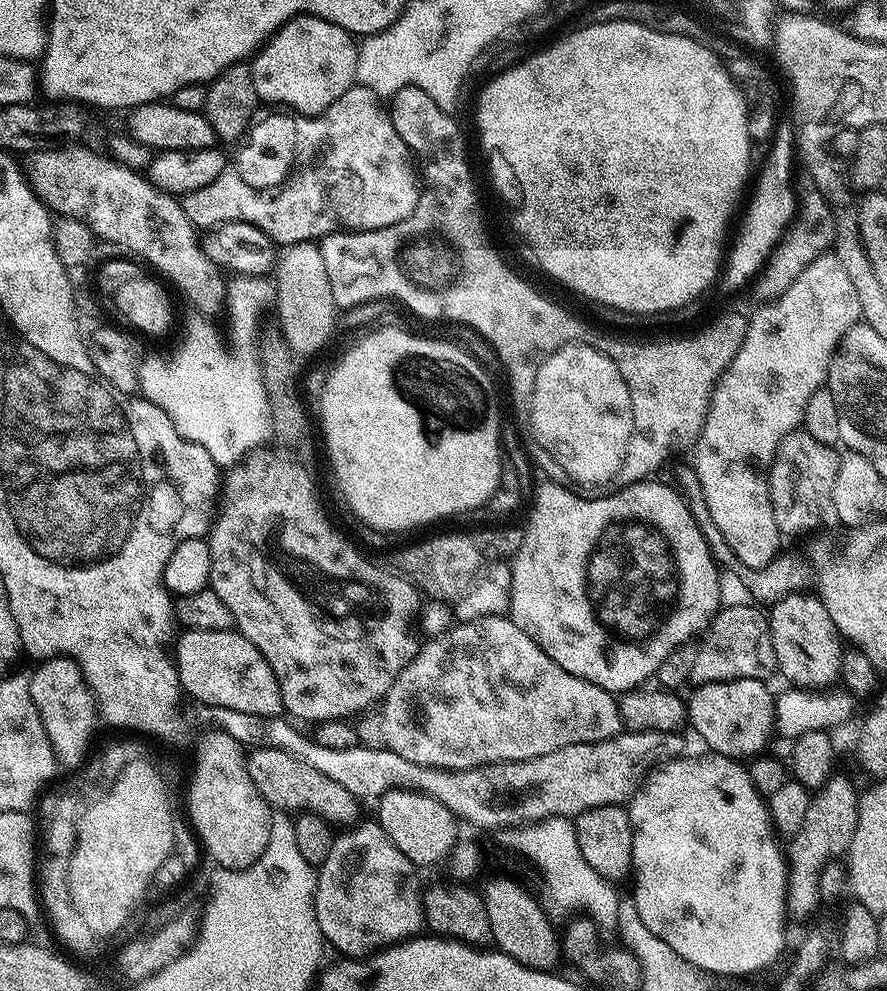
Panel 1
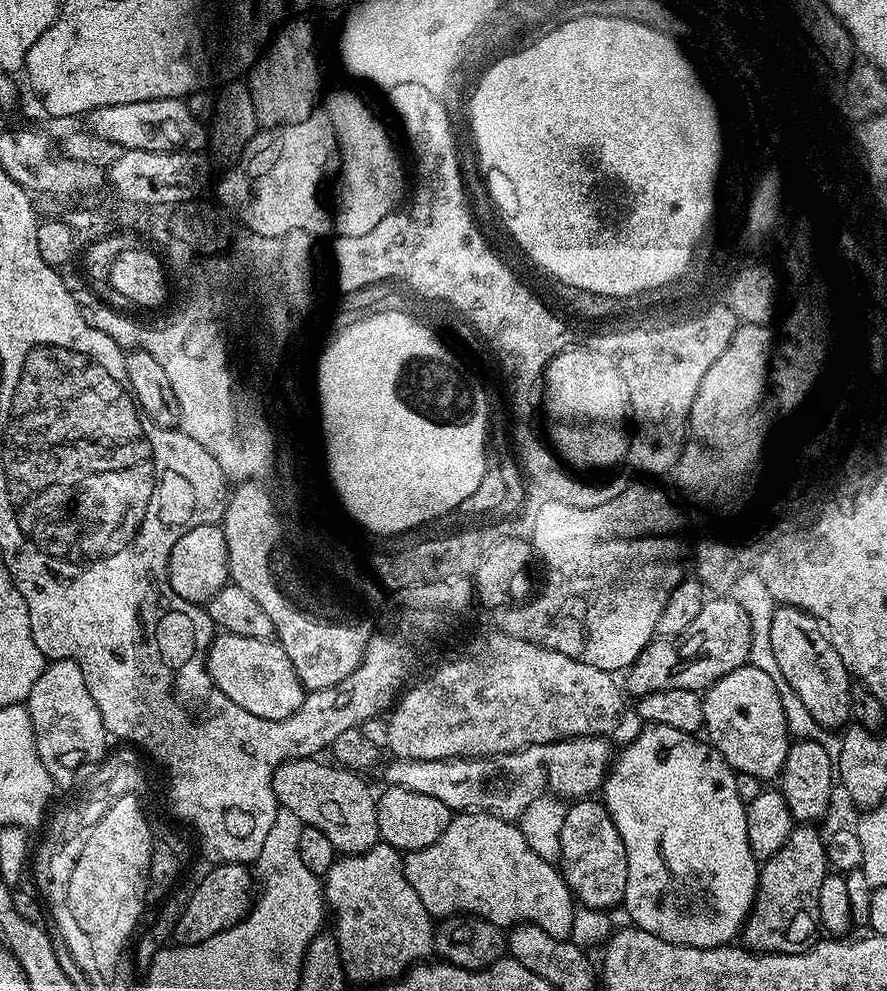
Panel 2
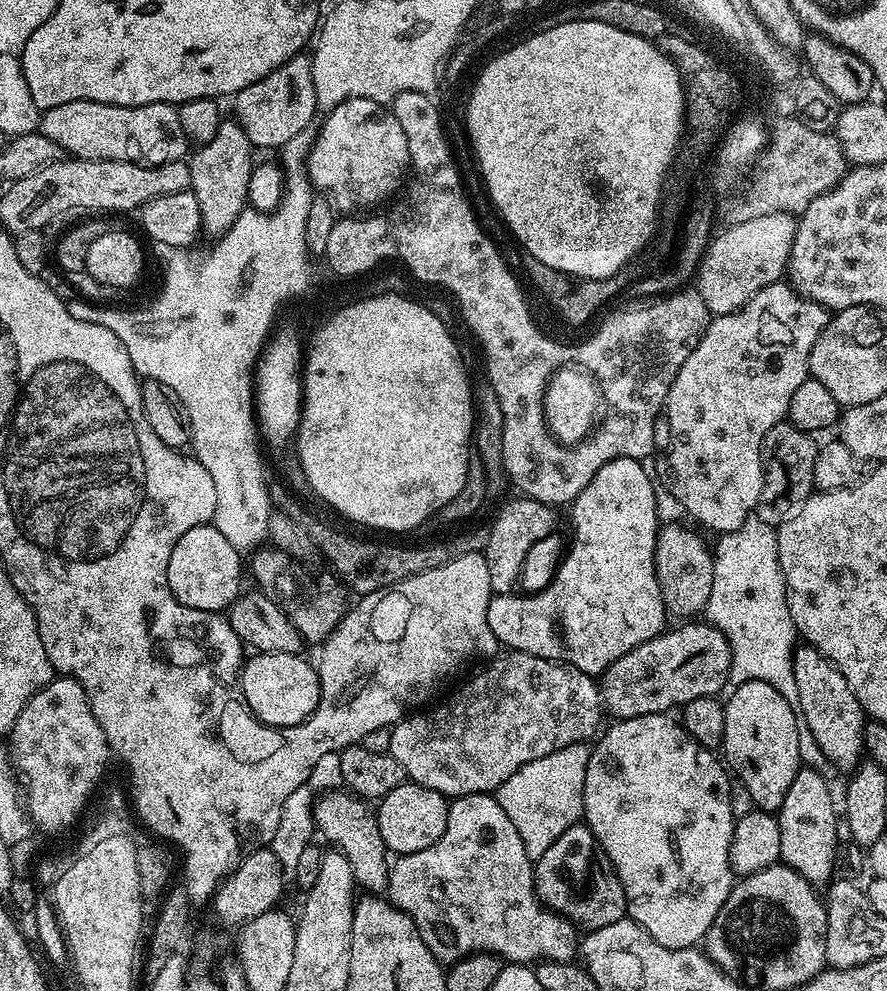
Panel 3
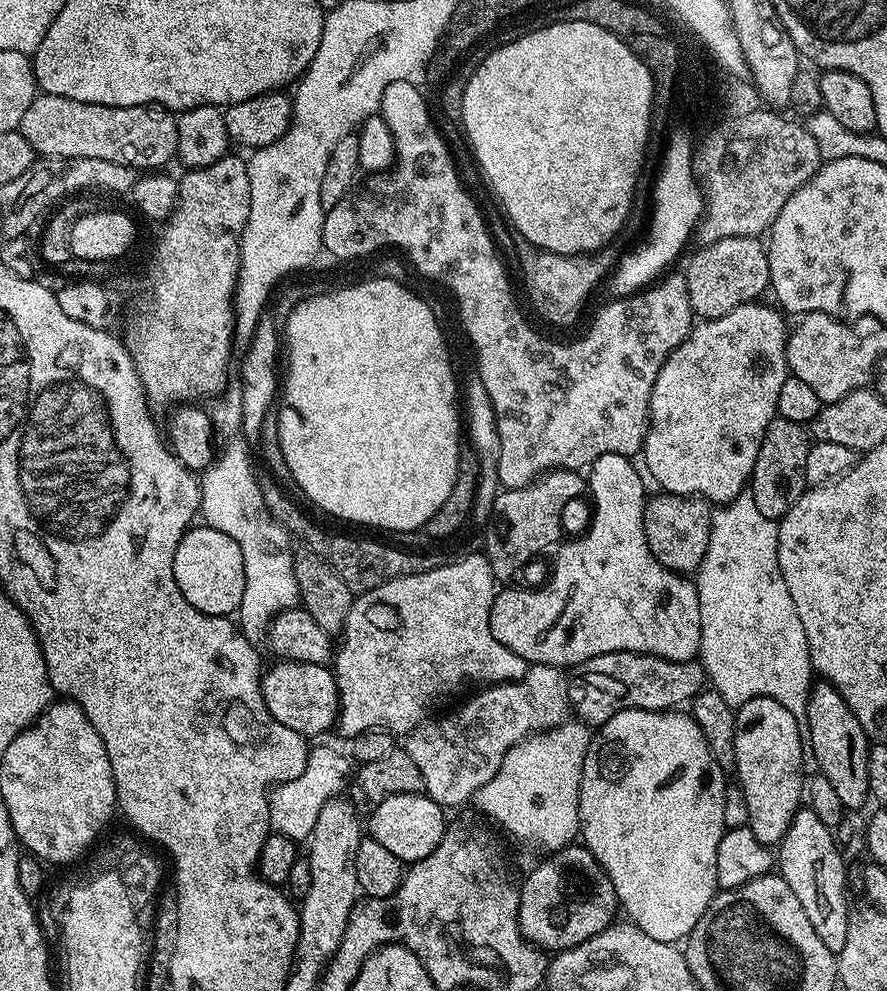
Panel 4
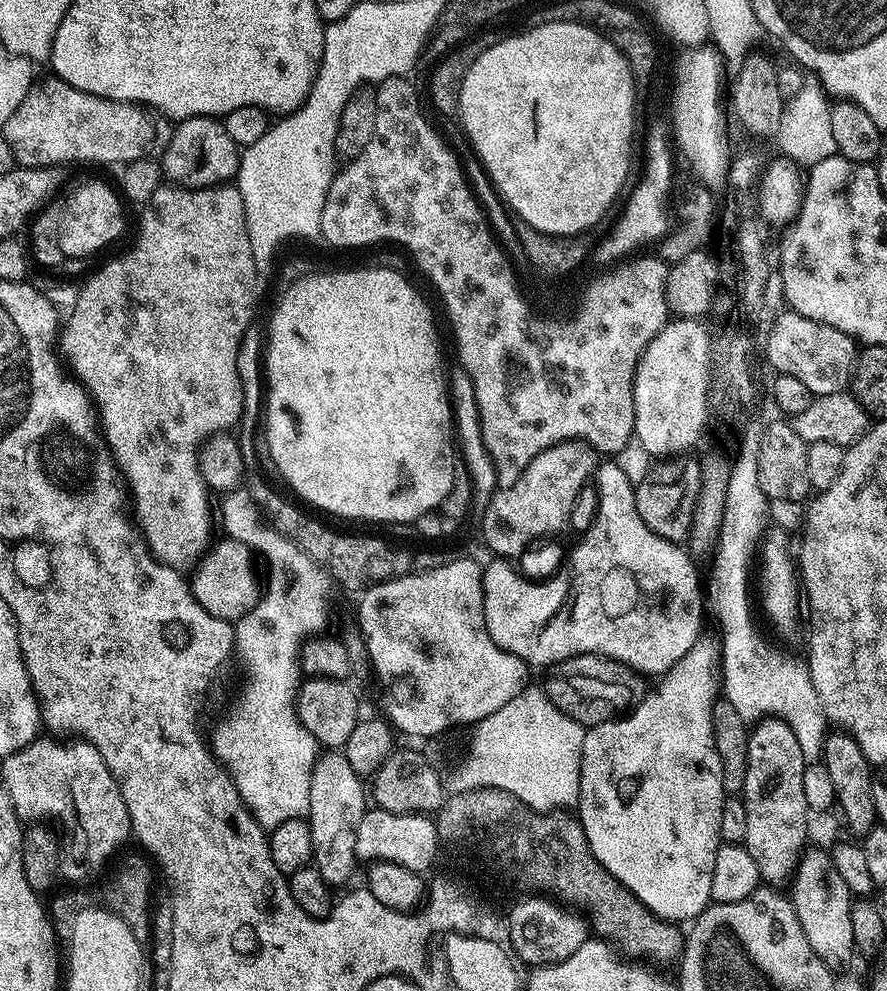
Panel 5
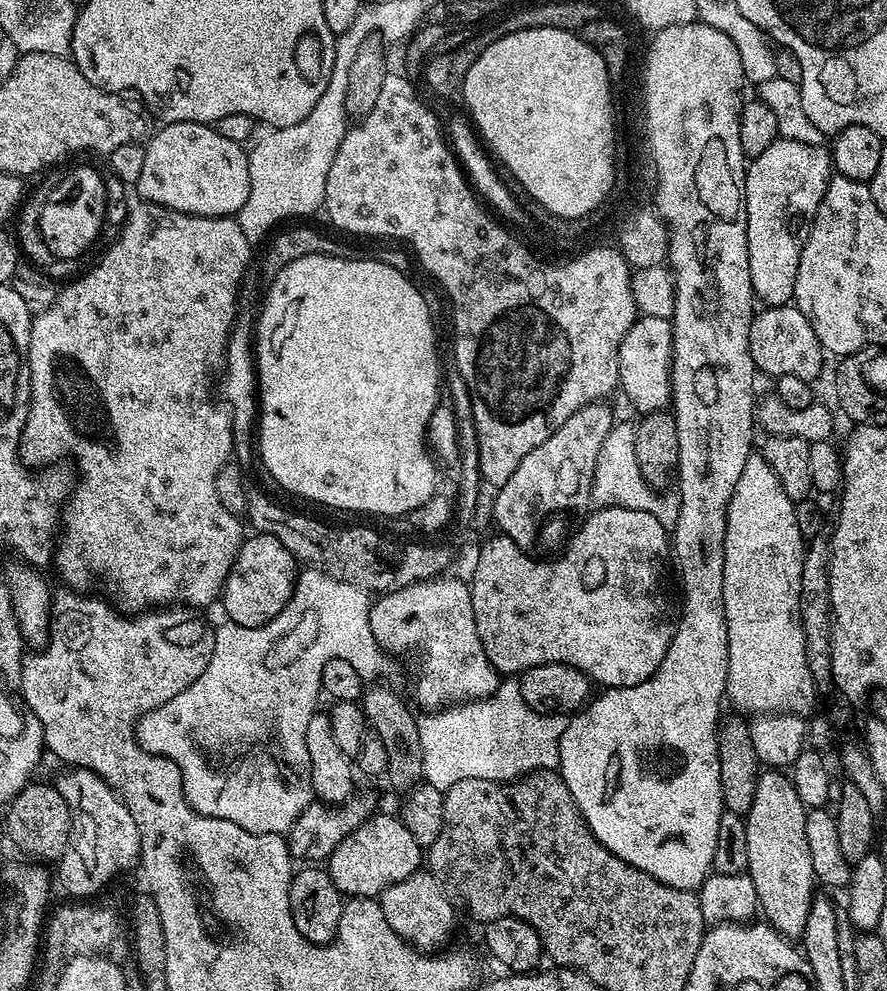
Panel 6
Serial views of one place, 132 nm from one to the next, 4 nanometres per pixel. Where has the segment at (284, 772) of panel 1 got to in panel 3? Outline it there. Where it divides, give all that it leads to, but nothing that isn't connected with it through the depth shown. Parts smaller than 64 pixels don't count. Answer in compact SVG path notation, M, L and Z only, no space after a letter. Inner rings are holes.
M332 790L321 796L324 797L315 801L312 810L319 835L324 835L332 843L329 845L339 850L350 862L350 870L354 870L357 885L365 893L383 893L388 886L390 853L382 842L382 830L378 830L375 811L347 790Z

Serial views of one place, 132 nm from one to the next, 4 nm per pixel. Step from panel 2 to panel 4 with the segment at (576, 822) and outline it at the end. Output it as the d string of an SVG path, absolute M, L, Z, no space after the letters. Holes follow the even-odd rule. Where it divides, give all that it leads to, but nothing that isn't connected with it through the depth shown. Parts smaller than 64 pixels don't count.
M583 843L555 849L525 880L519 881L518 922L524 939L548 954L578 946L606 930L618 916L614 882Z

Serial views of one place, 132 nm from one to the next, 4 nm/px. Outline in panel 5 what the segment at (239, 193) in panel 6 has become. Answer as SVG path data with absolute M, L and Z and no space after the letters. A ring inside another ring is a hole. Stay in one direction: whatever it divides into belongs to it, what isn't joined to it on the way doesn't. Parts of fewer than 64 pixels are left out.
M195 116L181 120L172 129L170 142L162 149L162 172L173 185L185 188L215 188L224 186L240 169L241 149L226 134L223 123L210 116Z

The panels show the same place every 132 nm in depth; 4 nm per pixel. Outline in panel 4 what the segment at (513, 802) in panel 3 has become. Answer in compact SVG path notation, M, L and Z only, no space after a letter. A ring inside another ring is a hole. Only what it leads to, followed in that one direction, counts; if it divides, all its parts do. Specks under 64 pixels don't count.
M576 718L569 719L556 728L549 728L547 732L527 736L506 754L498 774L494 774L486 786L476 791L477 810L493 816L501 829L504 827L514 839L521 840L524 844L537 844L540 848L548 848L544 850L555 850L573 843L580 836L580 783L584 759L593 737L589 725Z

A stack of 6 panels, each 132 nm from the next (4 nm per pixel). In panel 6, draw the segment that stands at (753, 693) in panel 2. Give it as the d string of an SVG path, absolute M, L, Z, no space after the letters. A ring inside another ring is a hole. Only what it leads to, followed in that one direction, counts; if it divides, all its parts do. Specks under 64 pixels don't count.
M780 770L761 771L754 790L754 802L744 822L746 847L750 854L746 874L754 882L754 890L758 890L758 908L762 916L764 912L763 919L789 938L803 937L806 918L810 918L810 906L817 891L815 888L818 888L806 840L808 814L809 809L798 796L791 775Z

